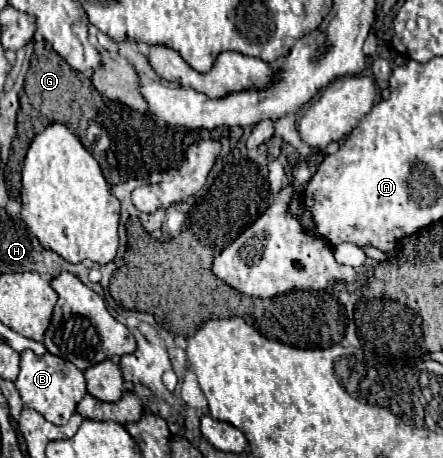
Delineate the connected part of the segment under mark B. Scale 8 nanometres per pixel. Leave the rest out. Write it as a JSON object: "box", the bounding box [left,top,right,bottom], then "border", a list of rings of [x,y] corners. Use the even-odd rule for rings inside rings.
{"box":[16,350,86,424],"border":[[[24,350],[20,354],[20,374],[16,378],[16,388],[28,408],[40,412],[52,424],[66,424],[72,412],[76,412],[76,404],[86,394],[86,380],[84,374],[70,362],[60,356],[46,352],[38,358],[32,350]]]}

